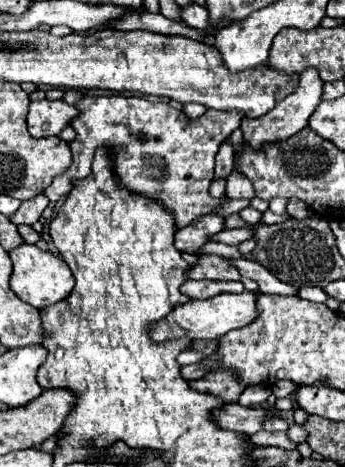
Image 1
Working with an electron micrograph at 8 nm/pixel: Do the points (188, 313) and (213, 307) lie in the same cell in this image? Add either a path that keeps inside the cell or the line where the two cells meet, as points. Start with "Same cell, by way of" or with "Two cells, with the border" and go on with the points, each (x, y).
Same cell, by way of (200, 316)

